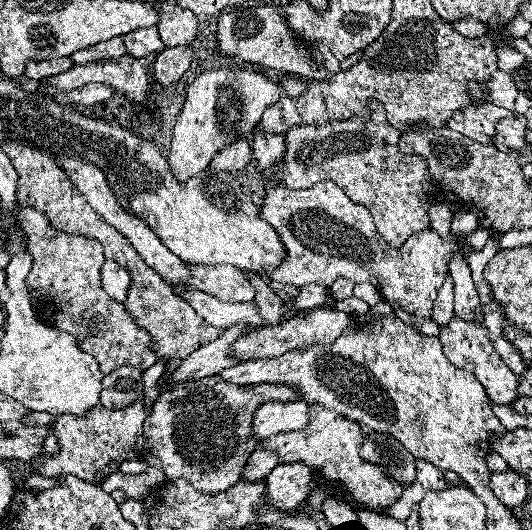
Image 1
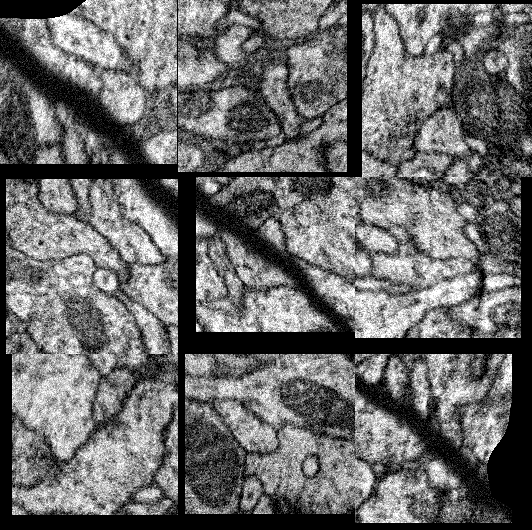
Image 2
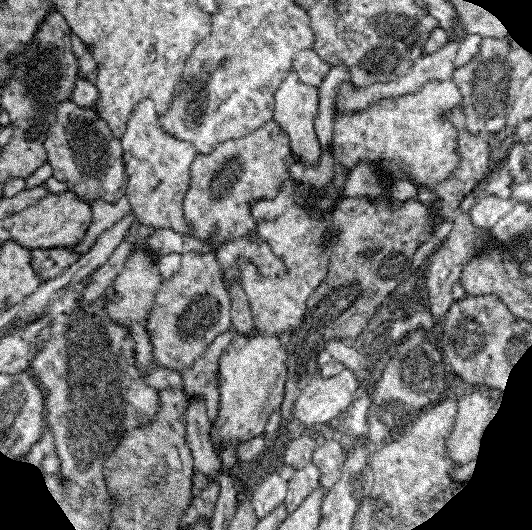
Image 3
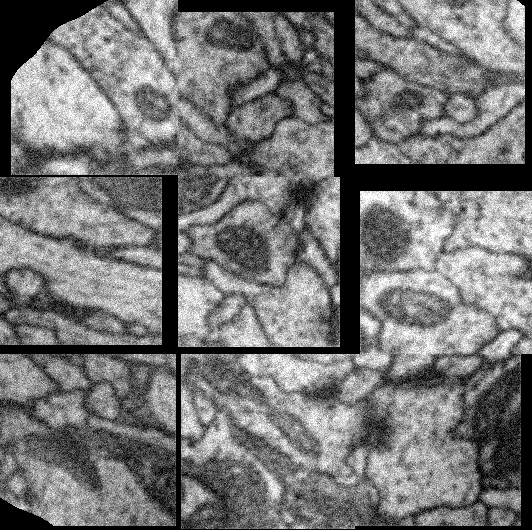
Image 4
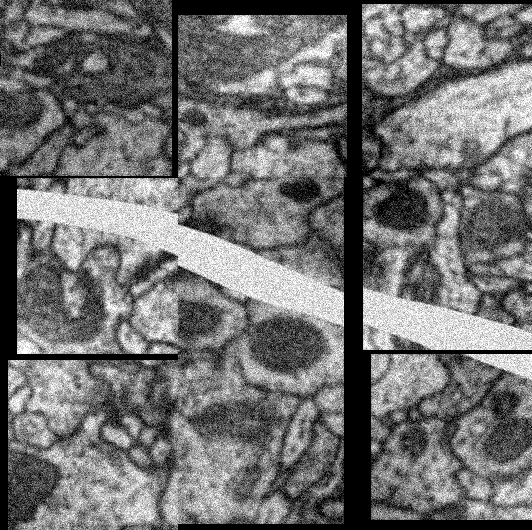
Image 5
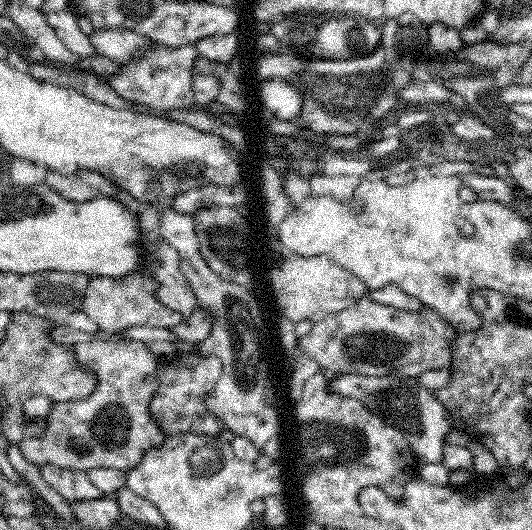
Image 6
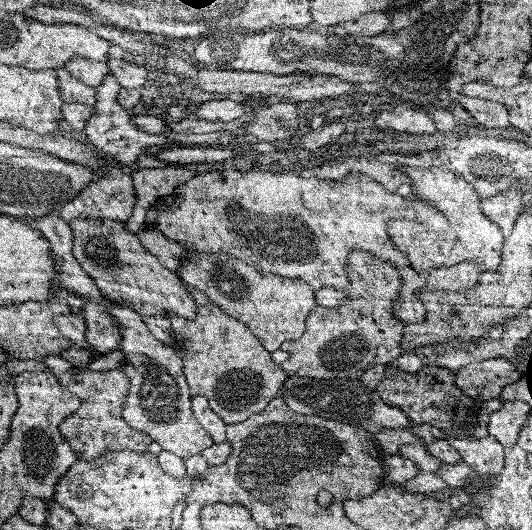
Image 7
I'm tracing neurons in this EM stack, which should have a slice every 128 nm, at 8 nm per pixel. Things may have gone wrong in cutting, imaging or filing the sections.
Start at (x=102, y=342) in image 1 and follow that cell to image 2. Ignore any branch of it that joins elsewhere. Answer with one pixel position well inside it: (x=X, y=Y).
(x=53, y=294)

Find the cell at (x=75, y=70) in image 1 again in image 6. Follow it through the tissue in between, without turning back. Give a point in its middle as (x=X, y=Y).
(x=205, y=88)

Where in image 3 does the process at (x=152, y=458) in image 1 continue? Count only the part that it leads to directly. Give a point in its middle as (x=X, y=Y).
(x=85, y=155)

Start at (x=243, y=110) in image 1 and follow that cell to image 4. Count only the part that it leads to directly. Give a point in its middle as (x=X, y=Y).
(x=169, y=402)

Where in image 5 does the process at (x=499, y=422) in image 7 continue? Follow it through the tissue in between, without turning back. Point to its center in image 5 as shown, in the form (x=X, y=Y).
(x=31, y=428)

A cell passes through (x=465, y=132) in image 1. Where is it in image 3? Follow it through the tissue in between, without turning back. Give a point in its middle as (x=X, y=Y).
(x=485, y=213)

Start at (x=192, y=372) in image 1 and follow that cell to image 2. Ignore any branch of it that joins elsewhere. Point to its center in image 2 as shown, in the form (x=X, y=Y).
(x=120, y=459)

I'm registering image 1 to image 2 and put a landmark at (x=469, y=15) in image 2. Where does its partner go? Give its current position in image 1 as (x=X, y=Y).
(x=513, y=0)

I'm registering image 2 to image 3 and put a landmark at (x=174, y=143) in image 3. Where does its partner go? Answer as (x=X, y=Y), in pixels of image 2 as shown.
(x=272, y=395)

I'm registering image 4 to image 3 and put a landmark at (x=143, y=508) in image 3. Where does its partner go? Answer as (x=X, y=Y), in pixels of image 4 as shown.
(x=22, y=217)

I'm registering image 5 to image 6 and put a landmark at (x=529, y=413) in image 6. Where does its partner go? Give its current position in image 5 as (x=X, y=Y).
(x=45, y=382)

